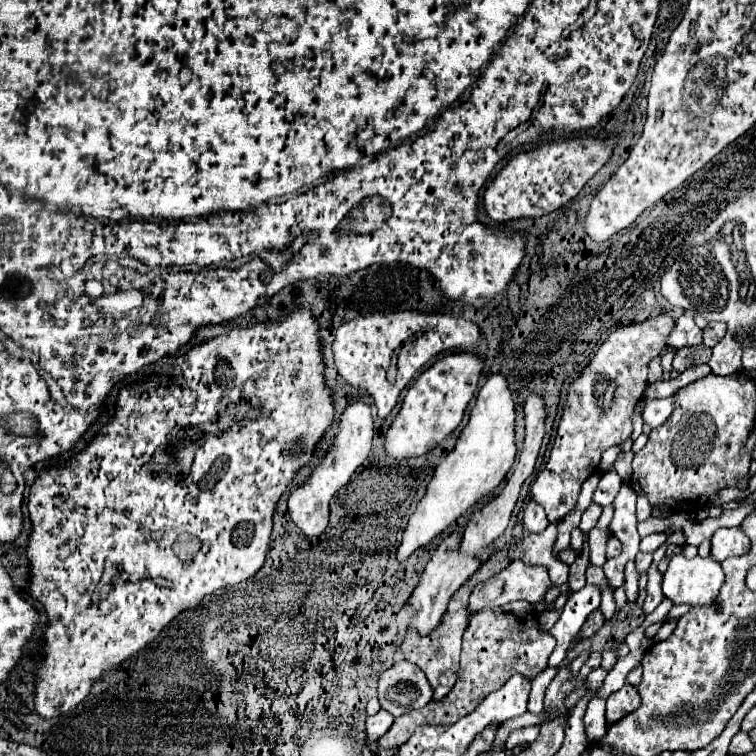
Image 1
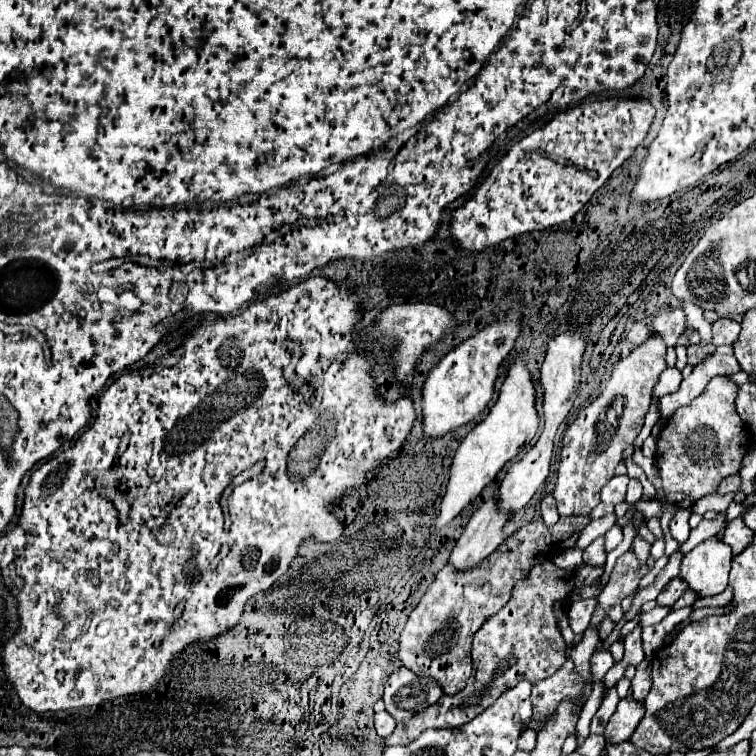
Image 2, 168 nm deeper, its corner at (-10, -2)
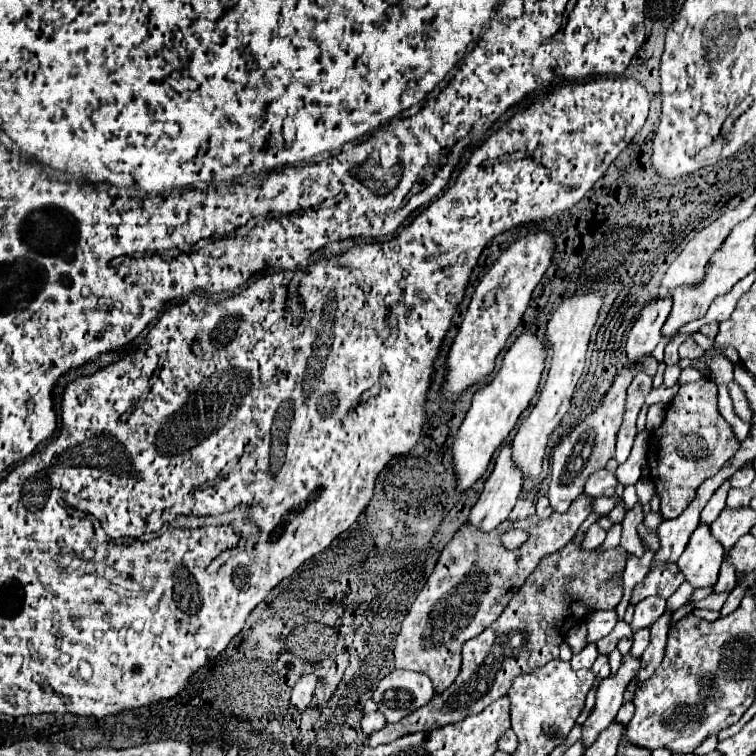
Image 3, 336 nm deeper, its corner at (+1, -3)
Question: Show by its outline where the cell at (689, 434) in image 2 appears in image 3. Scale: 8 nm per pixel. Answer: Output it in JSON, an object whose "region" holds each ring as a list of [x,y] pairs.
{"region":[[[710,379],[698,383],[684,383],[676,399],[666,409],[666,417],[658,429],[650,435],[648,467],[660,497],[660,511],[664,519],[674,519],[688,507],[696,495],[696,487],[708,477],[716,475],[724,463],[728,463],[738,451],[740,443],[734,437],[732,427],[718,411],[718,387]]]}

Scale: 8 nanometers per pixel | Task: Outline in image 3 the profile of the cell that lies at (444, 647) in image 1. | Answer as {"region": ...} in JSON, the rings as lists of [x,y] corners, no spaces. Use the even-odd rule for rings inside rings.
{"region":[[[582,495],[566,513],[552,513],[548,519],[538,519],[534,515],[524,521],[504,521],[488,535],[480,535],[480,531],[472,531],[472,527],[466,525],[460,527],[454,539],[444,547],[434,573],[428,577],[412,609],[402,621],[394,647],[396,667],[428,675],[436,693],[448,689],[460,673],[462,643],[492,625],[542,557],[560,551],[568,541],[572,541],[578,527],[591,513],[593,500]],[[506,529],[526,531],[528,541],[514,551],[502,547],[500,537]]]}

